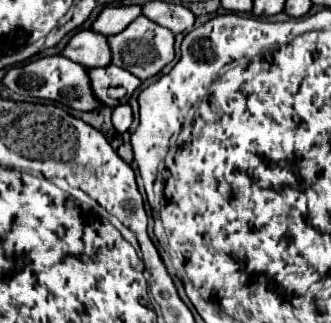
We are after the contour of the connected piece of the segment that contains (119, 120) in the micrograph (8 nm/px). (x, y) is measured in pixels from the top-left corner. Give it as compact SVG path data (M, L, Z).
M117 105L113 109L113 125L117 133L125 133L133 123L133 111L129 105Z

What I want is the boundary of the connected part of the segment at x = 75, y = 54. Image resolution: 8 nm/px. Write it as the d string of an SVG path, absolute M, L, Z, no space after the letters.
M79 31L67 43L65 57L87 67L107 67L111 63L111 47L105 35L95 31Z

